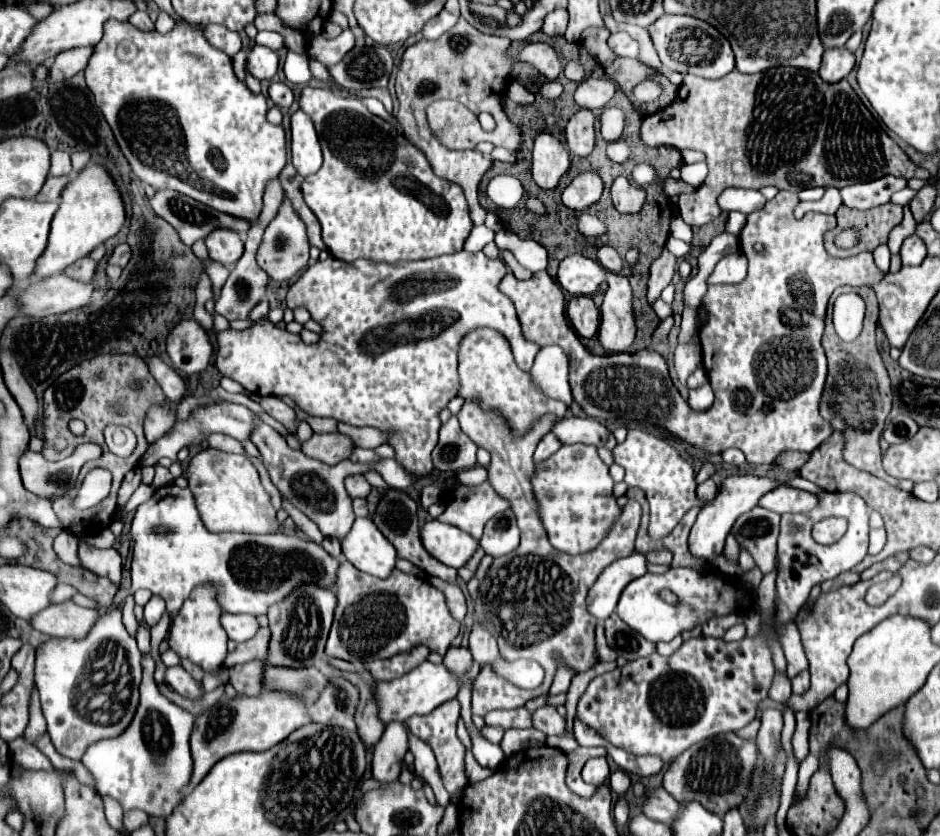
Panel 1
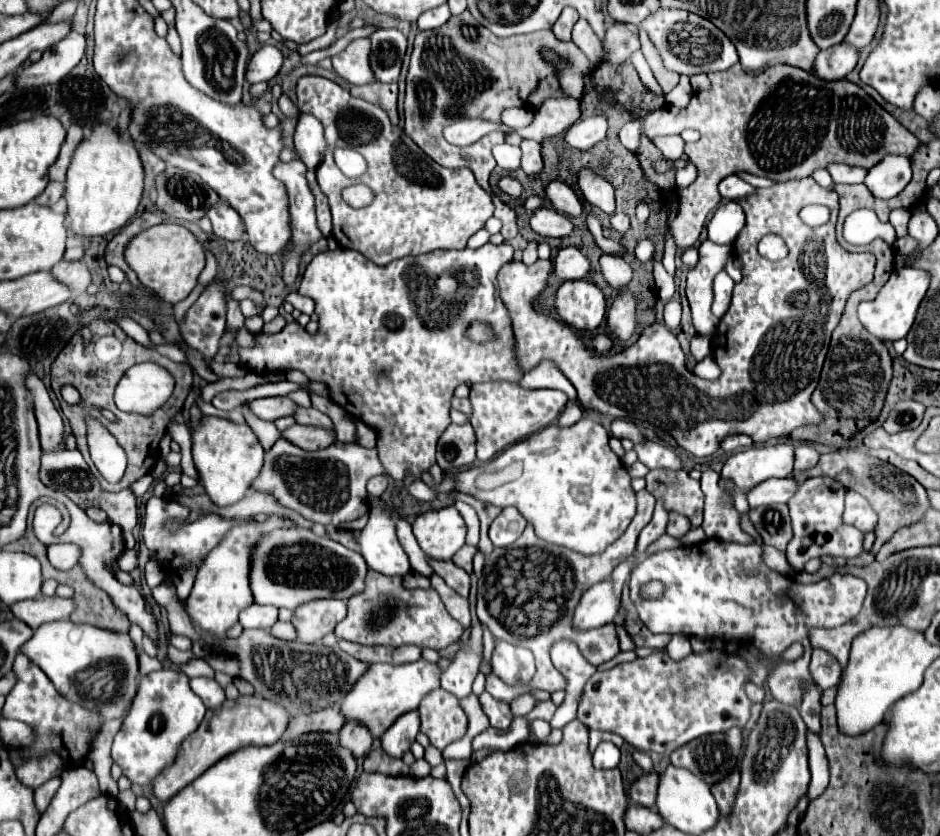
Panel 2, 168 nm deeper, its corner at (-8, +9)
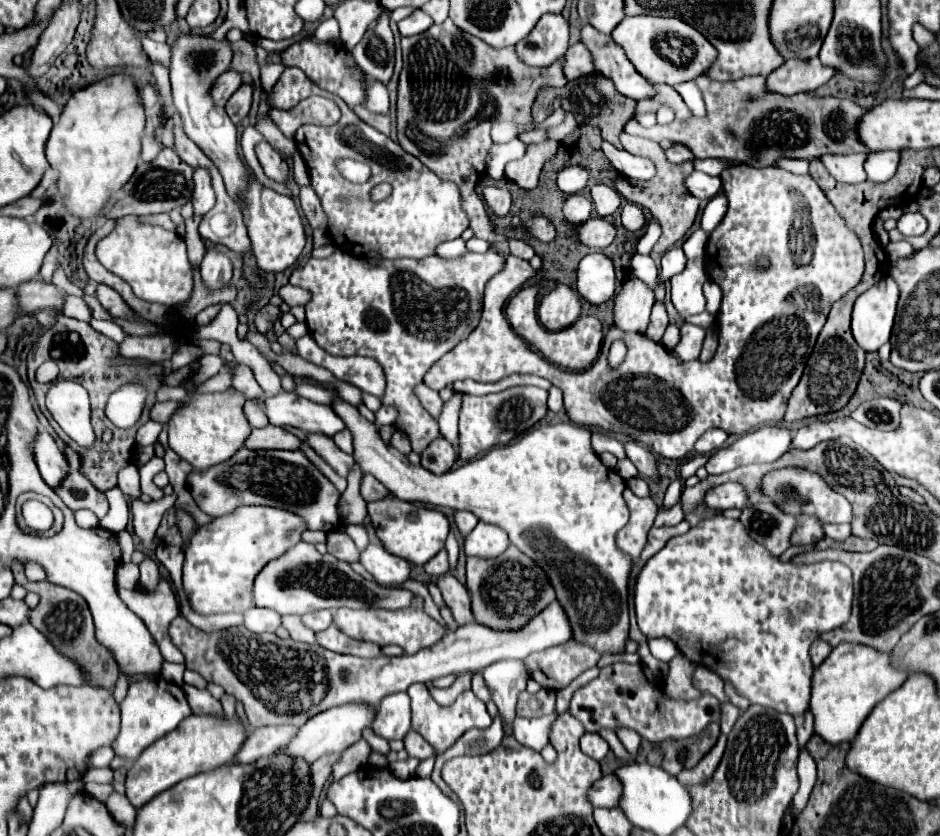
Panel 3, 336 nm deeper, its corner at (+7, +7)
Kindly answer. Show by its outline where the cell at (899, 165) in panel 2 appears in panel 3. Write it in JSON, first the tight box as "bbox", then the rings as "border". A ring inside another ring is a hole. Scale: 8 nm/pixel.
{"bbox":[864,150,900,182],"border":[[[882,150],[882,152],[872,152],[866,162],[864,170],[868,180],[872,182],[886,182],[896,174],[898,168],[898,158],[900,154],[896,150]]]}

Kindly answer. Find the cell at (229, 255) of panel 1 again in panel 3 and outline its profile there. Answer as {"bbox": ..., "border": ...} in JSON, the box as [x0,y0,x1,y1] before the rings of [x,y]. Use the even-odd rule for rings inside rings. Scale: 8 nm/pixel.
{"bbox":[192,168,216,216],"border":[[[196,168],[194,172],[194,184],[196,184],[196,190],[194,190],[194,196],[192,196],[192,202],[194,202],[194,214],[196,216],[206,216],[214,204],[216,204],[216,196],[214,196],[214,190],[210,186],[210,174],[204,170],[204,168]]]}

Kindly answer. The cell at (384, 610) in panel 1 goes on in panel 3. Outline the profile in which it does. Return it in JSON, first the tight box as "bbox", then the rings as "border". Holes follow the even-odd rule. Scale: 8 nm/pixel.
{"bbox":[334,596,444,654],"border":[[[416,596],[408,608],[400,610],[374,610],[374,608],[362,608],[362,610],[352,610],[352,608],[340,608],[334,612],[334,624],[350,638],[360,640],[360,642],[374,642],[378,646],[390,646],[396,644],[400,646],[406,654],[416,654],[422,648],[428,648],[436,644],[444,636],[444,628],[430,618],[424,612],[424,598]]]}

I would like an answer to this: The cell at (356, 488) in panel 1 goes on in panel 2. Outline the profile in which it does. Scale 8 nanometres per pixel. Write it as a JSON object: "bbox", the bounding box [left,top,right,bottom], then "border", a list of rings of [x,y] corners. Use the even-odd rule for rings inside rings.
{"bbox":[367,474,389,496],"border":[[[381,474],[381,476],[375,476],[367,482],[367,492],[373,496],[381,496],[387,490],[387,486],[389,486],[389,480],[385,474]]]}

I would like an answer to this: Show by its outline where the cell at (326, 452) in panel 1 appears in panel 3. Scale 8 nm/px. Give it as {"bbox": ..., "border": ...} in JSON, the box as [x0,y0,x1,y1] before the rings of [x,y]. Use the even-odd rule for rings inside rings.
{"bbox":[244,424,302,450],"border":[[[268,424],[266,428],[254,428],[244,446],[252,450],[298,450],[302,446],[302,440],[280,426]]]}

